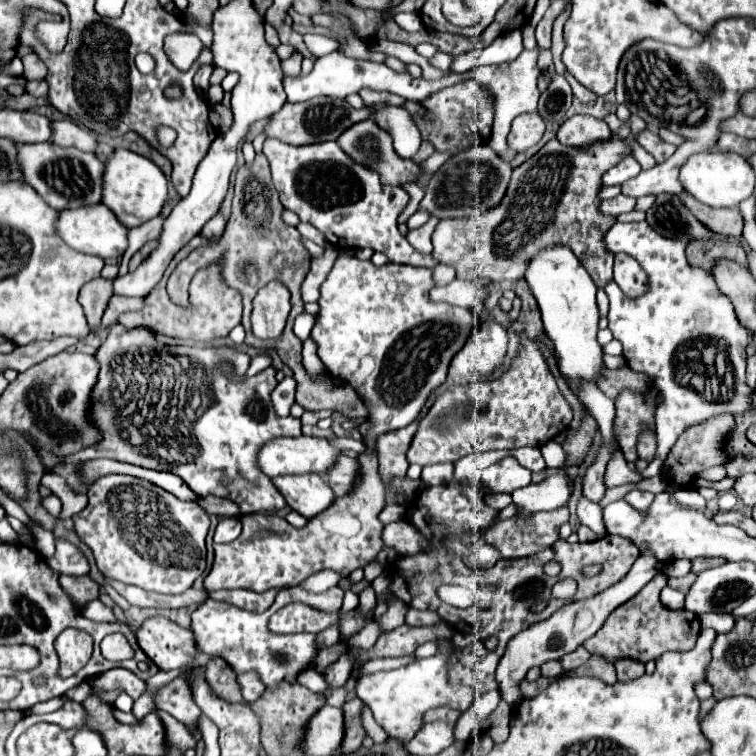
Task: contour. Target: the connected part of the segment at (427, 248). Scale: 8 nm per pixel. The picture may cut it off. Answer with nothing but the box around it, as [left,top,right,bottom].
[406,218,440,254]

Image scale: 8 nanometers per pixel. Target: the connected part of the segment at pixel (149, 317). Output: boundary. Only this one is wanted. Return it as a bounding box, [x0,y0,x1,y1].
[120,266,242,342]

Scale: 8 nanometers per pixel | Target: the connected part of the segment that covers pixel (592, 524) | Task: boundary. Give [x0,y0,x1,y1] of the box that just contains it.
[578,496,608,538]

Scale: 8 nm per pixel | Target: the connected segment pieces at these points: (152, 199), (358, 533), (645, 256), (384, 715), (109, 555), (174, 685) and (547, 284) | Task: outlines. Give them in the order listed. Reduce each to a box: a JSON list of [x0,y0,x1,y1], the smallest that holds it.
[[102,148,168,228],[204,454,384,592],[604,222,754,478],[356,652,476,742],[72,474,210,594],[156,676,202,741],[526,246,606,384]]

